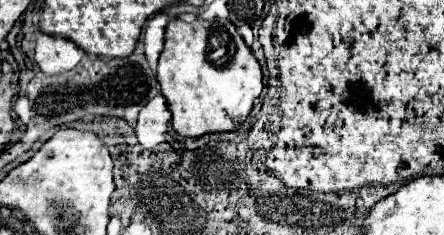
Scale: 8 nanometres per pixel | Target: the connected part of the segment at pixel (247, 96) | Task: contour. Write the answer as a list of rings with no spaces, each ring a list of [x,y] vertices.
[[[180,18],[170,20],[156,76],[172,112],[174,130],[192,138],[208,132],[238,130],[264,88],[262,68],[252,48],[228,18],[212,22],[194,20],[192,24]]]

